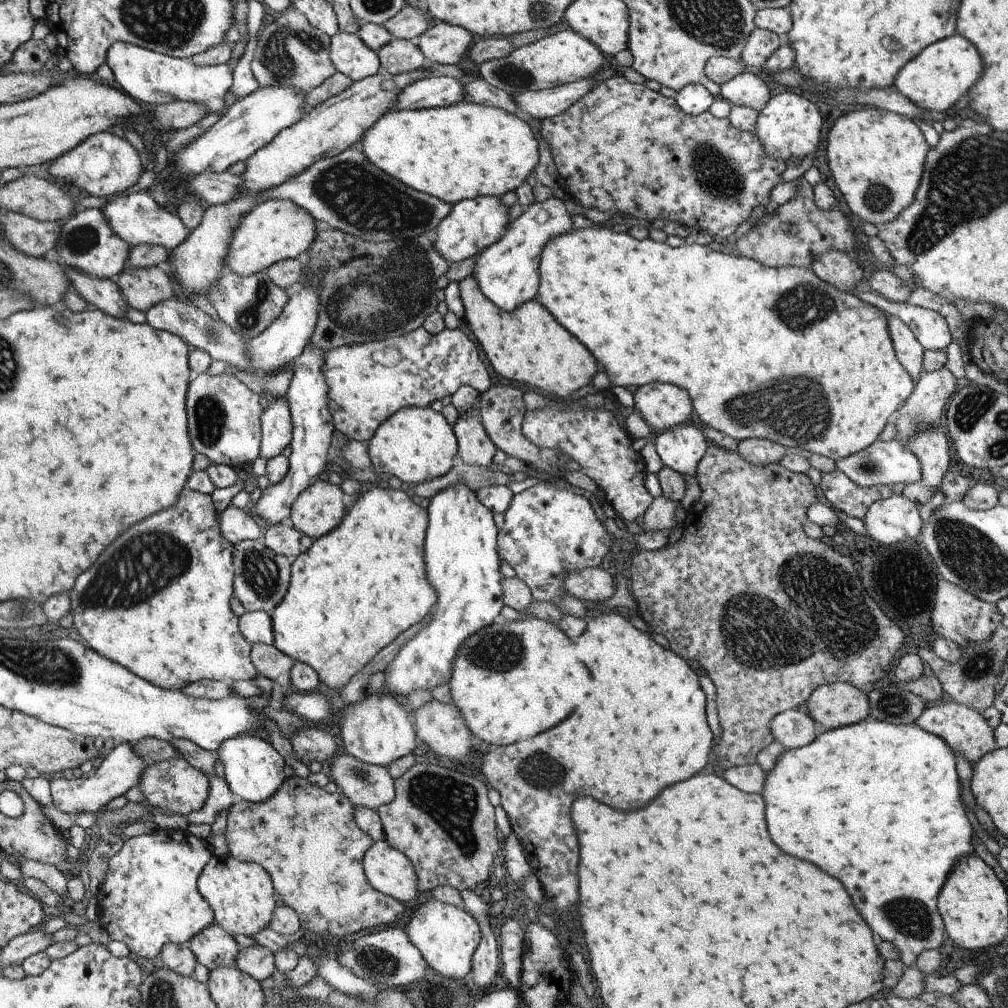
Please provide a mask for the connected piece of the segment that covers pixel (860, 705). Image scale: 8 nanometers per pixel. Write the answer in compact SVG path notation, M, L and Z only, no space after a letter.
M840 681L816 688L804 708L818 726L828 731L856 724L870 716L867 694Z

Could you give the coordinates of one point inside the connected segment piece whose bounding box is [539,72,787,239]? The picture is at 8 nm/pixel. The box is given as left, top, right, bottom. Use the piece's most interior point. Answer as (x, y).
(624, 149)

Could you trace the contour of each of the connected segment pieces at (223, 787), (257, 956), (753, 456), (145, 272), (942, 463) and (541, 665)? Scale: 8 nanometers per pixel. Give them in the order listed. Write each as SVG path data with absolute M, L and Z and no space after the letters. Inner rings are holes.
M214 772L206 776L210 780L210 796L200 810L191 812L186 817L189 824L210 824L212 826L216 822L216 816L225 810L229 812L229 808L237 801L224 777Z
M258 943L250 947L240 947L235 964L261 984L266 977L278 972L275 954Z
M744 439L738 442L738 454L750 464L763 467L779 463L786 456L786 447L771 440Z
M127 263L115 281L128 306L142 312L174 296L170 276L156 265L135 267Z
M943 427L924 431L907 440L907 447L920 459L923 483L939 488L942 478L950 470L950 443ZM949 445L949 446L948 446Z
M528 617L506 624L492 623L465 638L447 685L472 734L499 747L560 724L564 714L572 714L584 702L592 678L588 678L572 638L554 623Z

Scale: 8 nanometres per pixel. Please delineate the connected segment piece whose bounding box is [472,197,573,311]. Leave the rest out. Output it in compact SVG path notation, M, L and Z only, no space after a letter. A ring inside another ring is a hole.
M551 197L541 203L532 203L519 218L509 224L498 242L491 244L476 256L477 264L472 275L475 276L483 293L501 310L513 311L519 304L528 302L536 296L538 280L540 280L539 266L543 248L556 237L573 231L572 213L566 209L566 205L561 198Z

